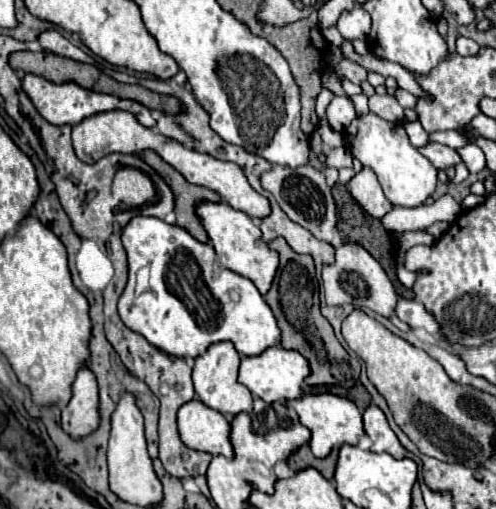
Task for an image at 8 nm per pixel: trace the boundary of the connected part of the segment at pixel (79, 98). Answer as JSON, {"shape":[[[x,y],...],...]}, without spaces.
{"shape":[[[24,75],[22,79],[22,87],[24,91],[28,93],[28,97],[32,99],[34,107],[38,109],[38,113],[52,125],[78,125],[80,121],[96,115],[96,113],[104,113],[104,111],[114,111],[114,109],[122,109],[122,111],[130,111],[134,113],[136,117],[140,115],[140,123],[146,125],[146,127],[154,127],[156,121],[152,119],[150,111],[144,107],[144,105],[138,105],[136,101],[130,101],[130,99],[120,99],[120,97],[114,97],[114,95],[106,95],[106,93],[96,93],[96,91],[88,91],[88,89],[82,89],[80,85],[74,85],[74,83],[52,83],[52,81],[46,81],[44,77],[38,77],[38,75]]]}

